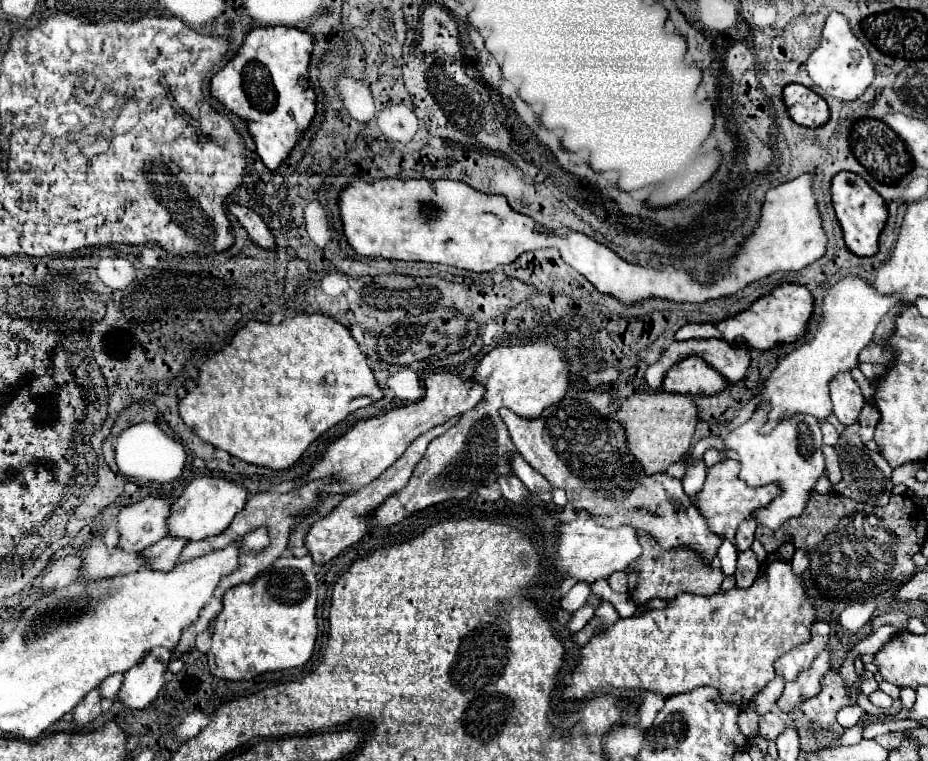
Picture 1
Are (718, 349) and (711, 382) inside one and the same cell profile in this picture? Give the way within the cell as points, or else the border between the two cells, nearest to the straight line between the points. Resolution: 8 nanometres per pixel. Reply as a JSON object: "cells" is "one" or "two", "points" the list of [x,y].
{"cells":"two","points":[[659,390],[665,373],[676,362],[692,356],[701,358],[701,361],[711,366],[729,383]]}

